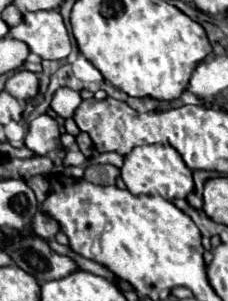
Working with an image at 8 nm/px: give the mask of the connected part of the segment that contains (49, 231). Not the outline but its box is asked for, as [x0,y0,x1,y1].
[30,213,60,239]

